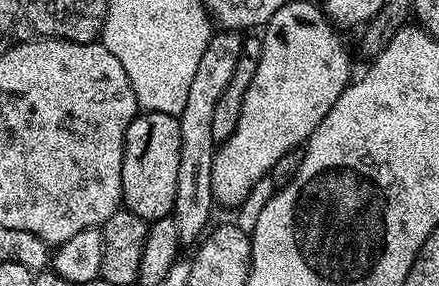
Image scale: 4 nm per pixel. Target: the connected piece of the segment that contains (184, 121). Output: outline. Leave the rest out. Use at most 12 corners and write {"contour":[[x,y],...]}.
{"contour":[[211,34],[178,116],[172,214],[194,245],[216,210],[212,116],[236,73],[243,36]]}

